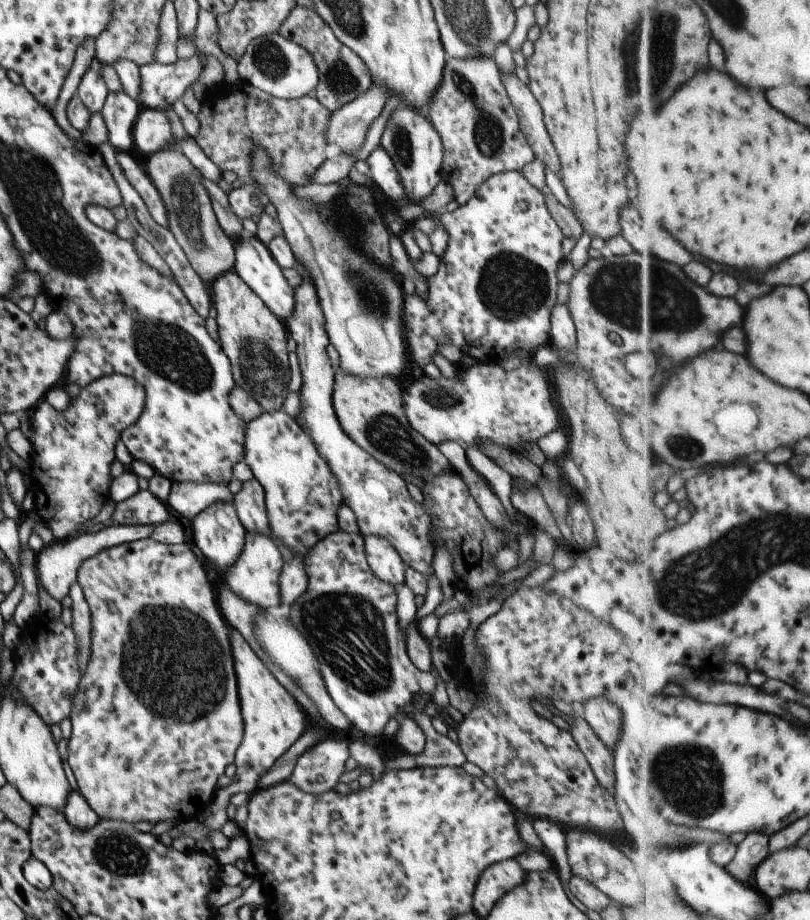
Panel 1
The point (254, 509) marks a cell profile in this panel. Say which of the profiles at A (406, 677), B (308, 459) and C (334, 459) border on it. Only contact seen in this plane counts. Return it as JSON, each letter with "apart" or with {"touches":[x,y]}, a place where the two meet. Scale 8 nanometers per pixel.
{"A":"apart","B":{"touches":[263,503]},"C":"apart"}

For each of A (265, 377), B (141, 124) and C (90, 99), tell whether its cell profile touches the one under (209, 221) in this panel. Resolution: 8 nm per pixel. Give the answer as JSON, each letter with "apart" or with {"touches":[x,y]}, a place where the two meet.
{"A":{"touches":[221,274]},"B":{"touches":[158,150]},"C":"apart"}

